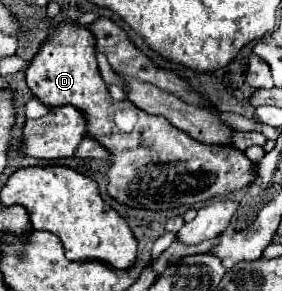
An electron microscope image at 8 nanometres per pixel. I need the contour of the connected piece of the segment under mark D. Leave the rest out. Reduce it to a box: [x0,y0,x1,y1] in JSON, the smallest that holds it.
[26,24,254,210]

